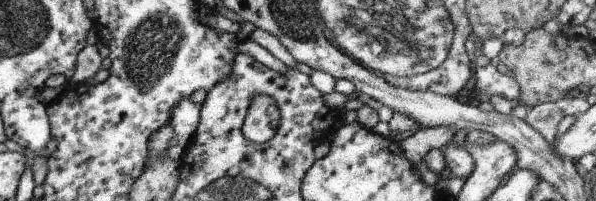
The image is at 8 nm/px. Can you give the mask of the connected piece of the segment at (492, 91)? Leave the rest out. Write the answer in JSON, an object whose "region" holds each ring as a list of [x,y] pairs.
{"region":[[[487,64],[483,68],[475,67],[473,74],[476,75],[477,94],[483,94],[486,97],[499,96],[511,104],[514,104],[519,98],[518,86],[514,78],[499,74],[493,64]]]}

